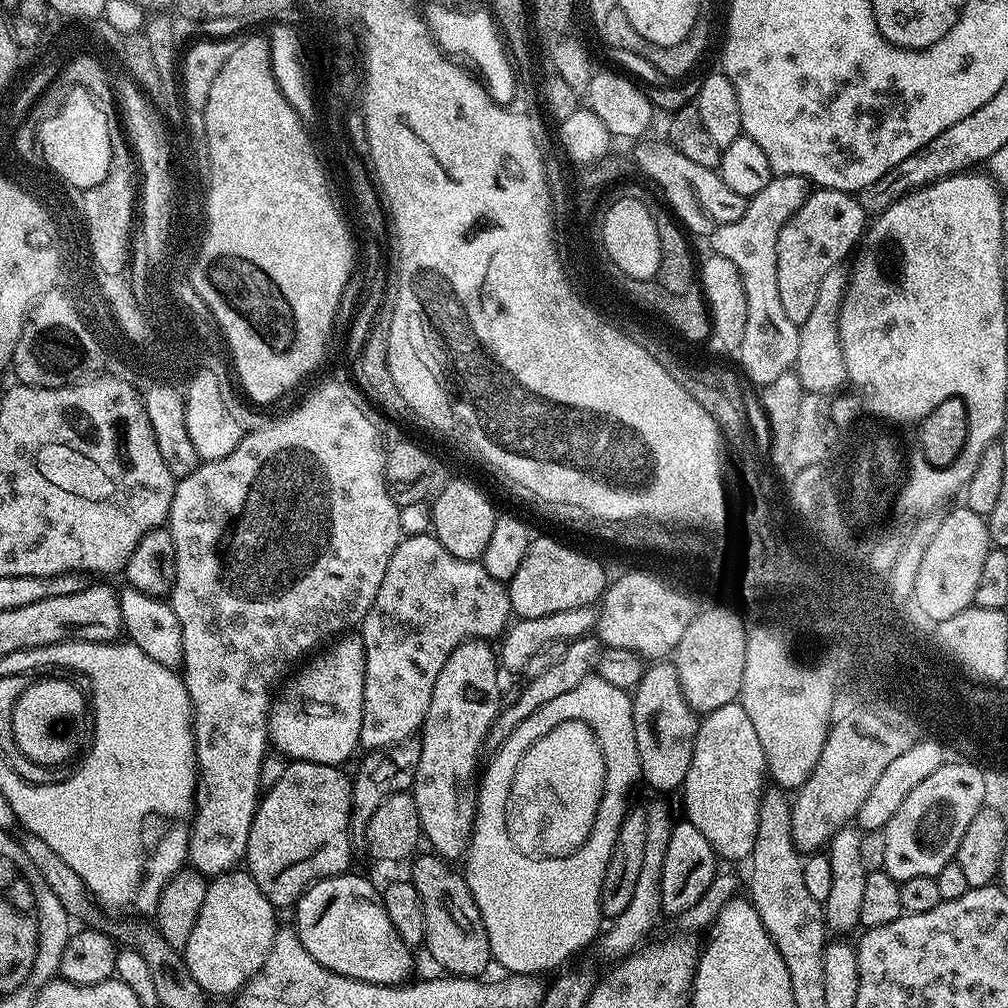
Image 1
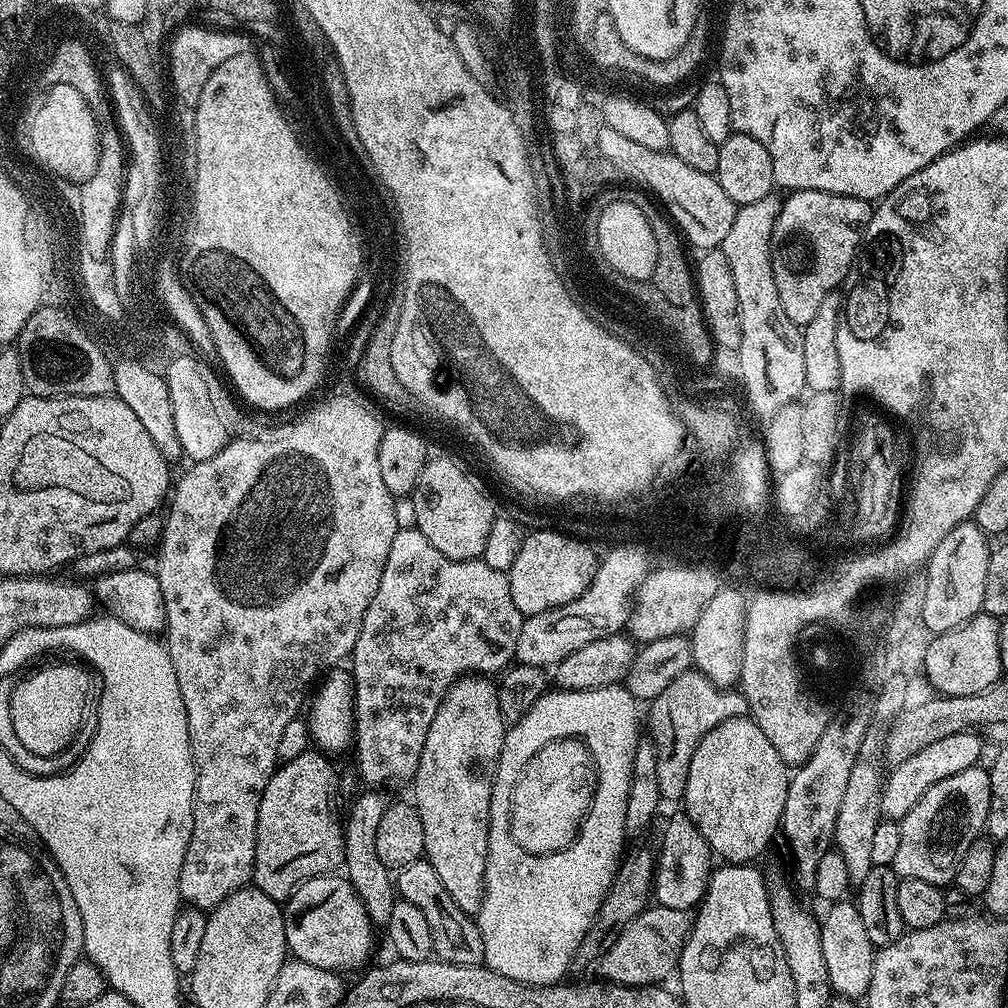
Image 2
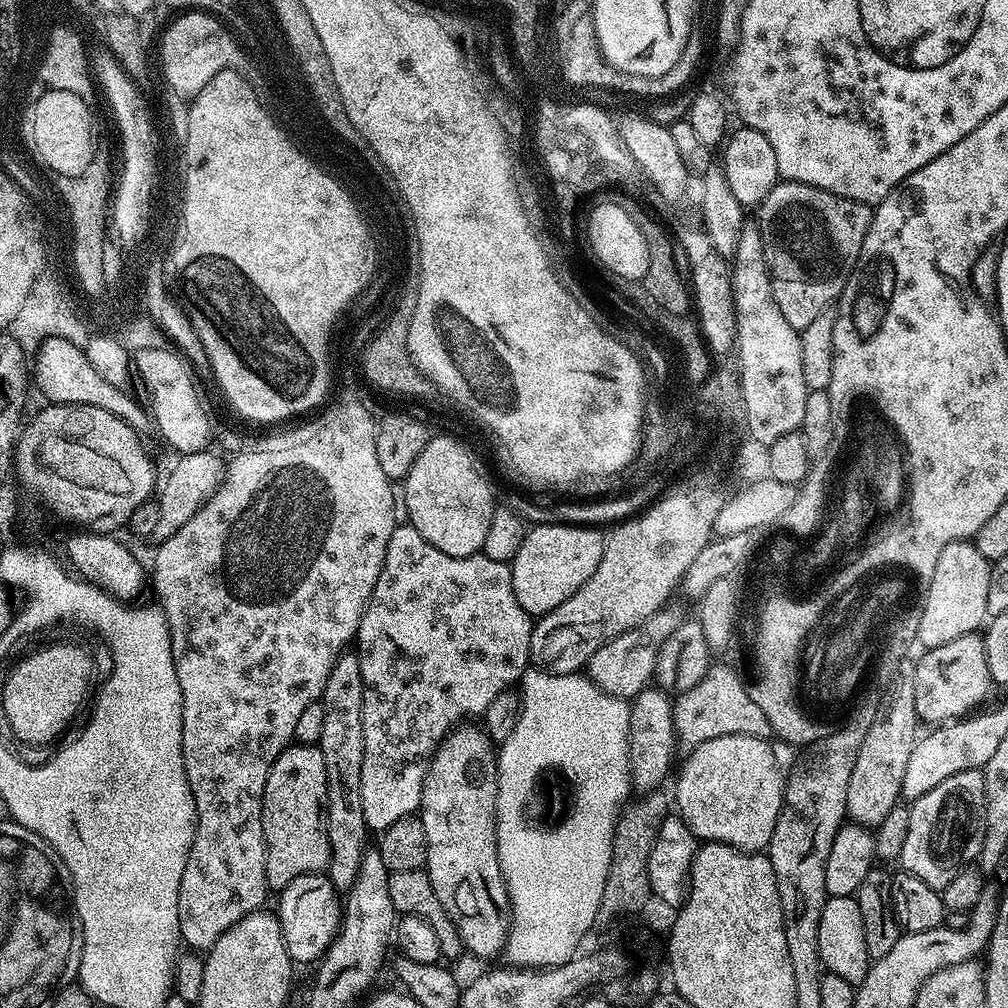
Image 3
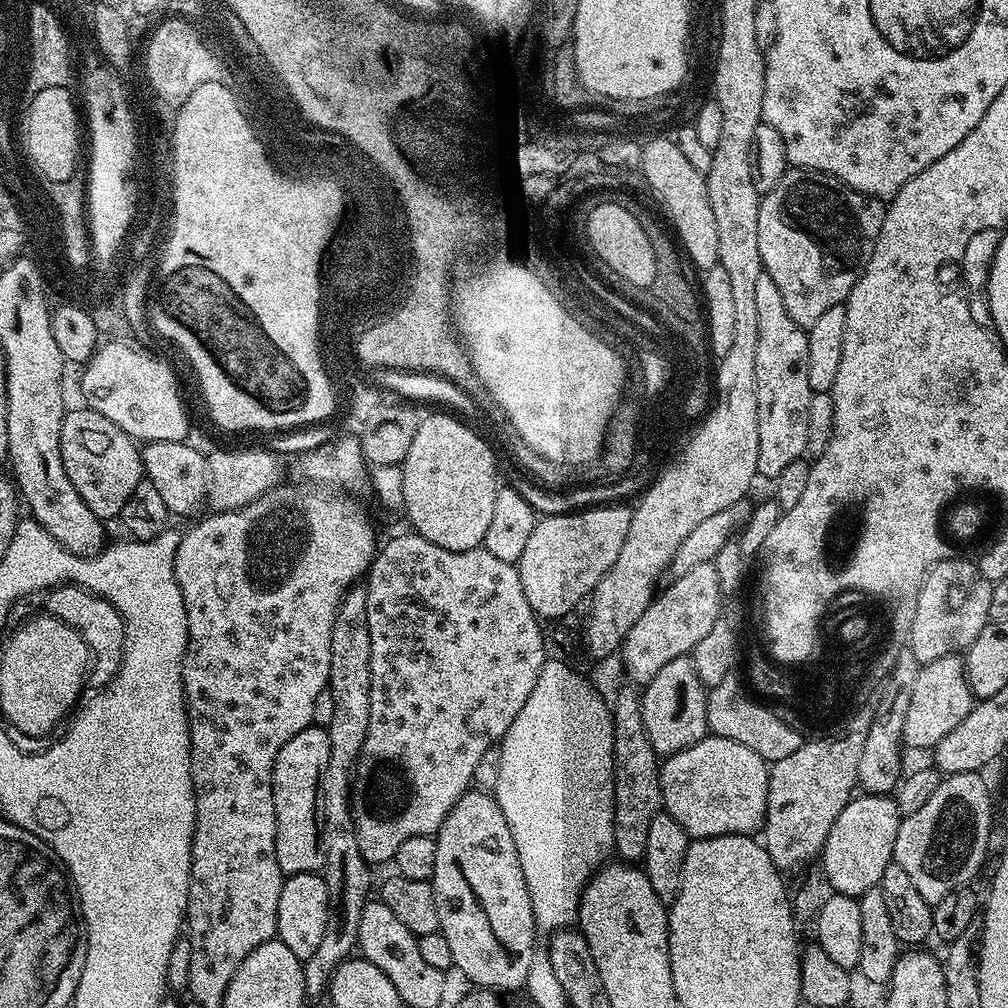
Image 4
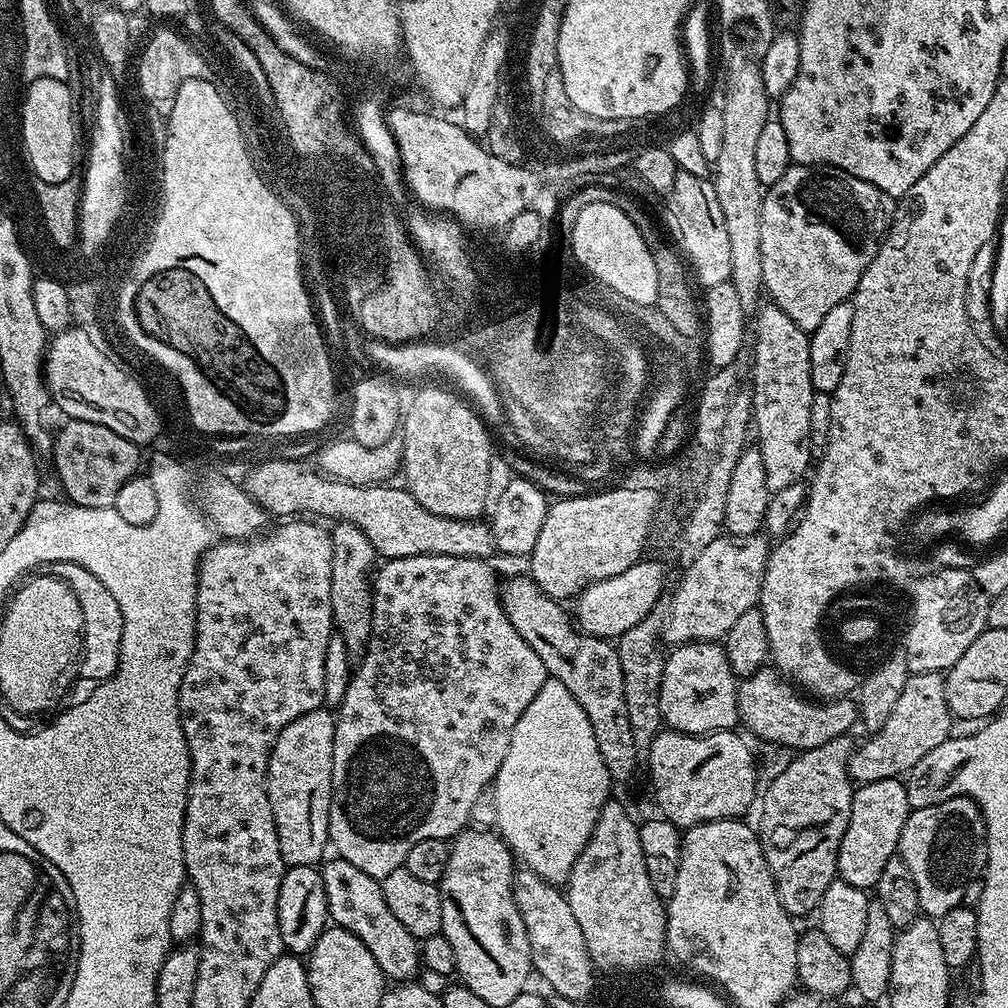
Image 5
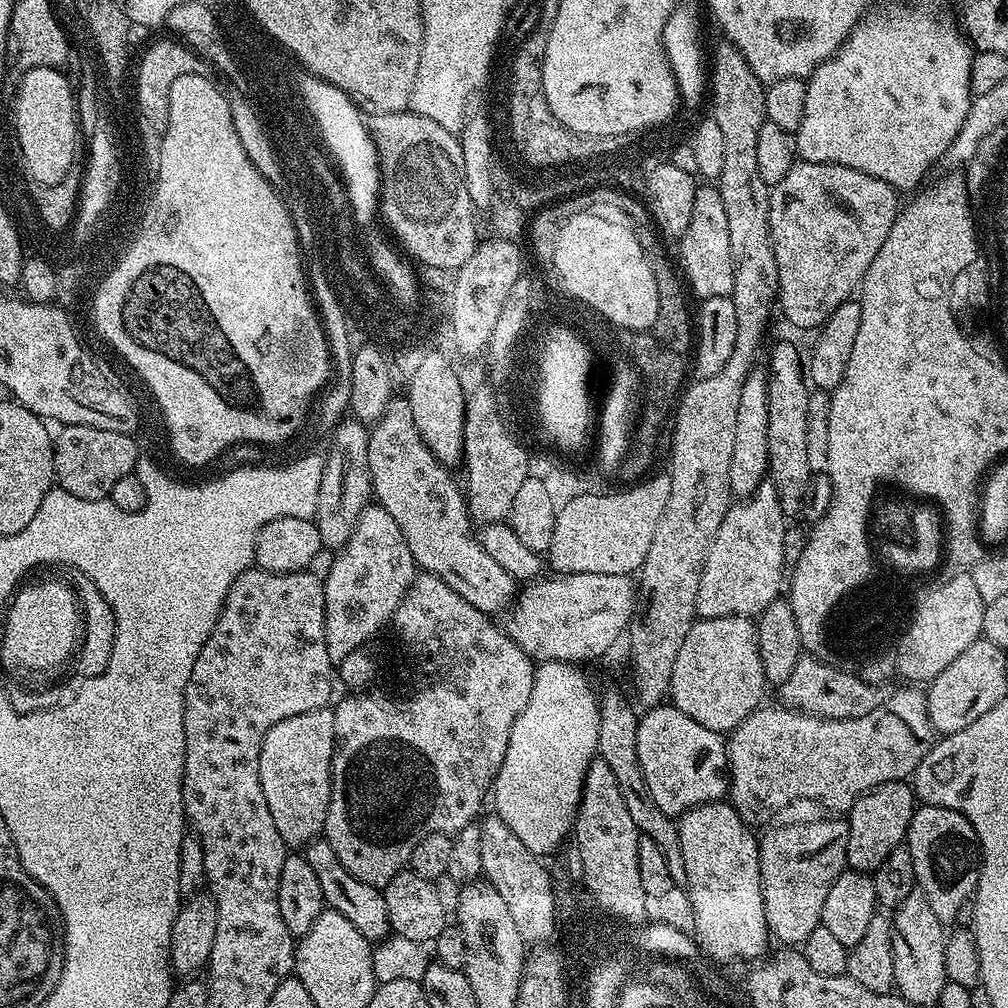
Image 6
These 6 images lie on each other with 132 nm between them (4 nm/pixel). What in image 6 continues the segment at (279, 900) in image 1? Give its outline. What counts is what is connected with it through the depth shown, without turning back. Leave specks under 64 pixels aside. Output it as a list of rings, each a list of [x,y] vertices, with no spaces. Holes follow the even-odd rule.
[[[328,706],[310,710],[306,714],[286,718],[278,722],[278,726],[270,726],[270,730],[262,738],[262,750],[258,758],[262,794],[266,794],[266,806],[270,806],[270,818],[274,818],[274,826],[278,834],[282,834],[282,842],[289,849],[303,849],[324,831],[332,793],[332,749],[336,747],[335,717],[335,711]]]

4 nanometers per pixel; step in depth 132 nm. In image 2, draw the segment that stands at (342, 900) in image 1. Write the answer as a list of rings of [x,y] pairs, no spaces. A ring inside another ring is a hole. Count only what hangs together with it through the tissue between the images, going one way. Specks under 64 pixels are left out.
[[[343,875],[310,878],[294,889],[283,910],[289,953],[310,966],[329,970],[352,968],[362,963],[372,950],[374,925],[351,882]]]

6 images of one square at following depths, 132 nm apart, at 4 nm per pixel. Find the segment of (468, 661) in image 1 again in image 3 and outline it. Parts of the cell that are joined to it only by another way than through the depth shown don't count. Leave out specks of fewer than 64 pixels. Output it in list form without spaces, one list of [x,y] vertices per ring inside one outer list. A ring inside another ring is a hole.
[[[464,730],[453,733],[441,745],[432,758],[428,774],[424,779],[424,790],[420,799],[418,815],[422,826],[426,826],[428,843],[428,862],[426,871],[438,894],[438,902],[454,922],[469,953],[488,960],[505,951],[508,946],[508,934],[512,930],[512,904],[508,900],[508,887],[498,860],[498,842],[496,841],[496,758],[494,745],[483,731]]]

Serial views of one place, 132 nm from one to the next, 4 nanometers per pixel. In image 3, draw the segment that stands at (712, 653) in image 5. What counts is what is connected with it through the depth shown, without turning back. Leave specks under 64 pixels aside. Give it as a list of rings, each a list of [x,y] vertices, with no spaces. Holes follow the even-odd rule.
[[[659,686],[643,688],[630,701],[630,722],[628,723],[628,773],[632,776],[633,789],[641,793],[661,787],[668,771],[677,763],[678,737],[674,722],[674,700]]]

